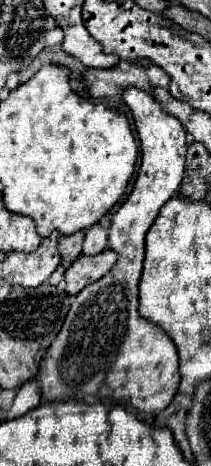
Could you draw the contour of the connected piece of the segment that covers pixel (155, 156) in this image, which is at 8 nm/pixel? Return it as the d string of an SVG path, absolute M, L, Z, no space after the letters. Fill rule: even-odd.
M127 88L123 90L123 102L129 106L135 128L139 132L141 142L141 168L139 178L135 182L135 188L131 196L121 204L121 208L113 214L111 230L109 230L109 248L117 252L117 264L113 270L103 276L99 282L87 286L83 292L79 292L71 304L71 310L65 318L63 330L57 334L55 342L49 346L41 370L37 374L37 382L43 386L43 400L71 400L71 398L87 398L89 392L97 398L113 398L123 400L131 404L135 410L141 412L161 412L165 410L179 388L179 356L177 348L171 342L171 338L163 332L163 328L155 326L153 322L147 322L143 316L139 316L139 278L143 268L143 252L145 252L145 234L151 228L153 220L157 218L163 204L179 192L183 170L185 170L185 128L181 122L163 110L163 106L153 98L151 92L143 92L139 88Z

